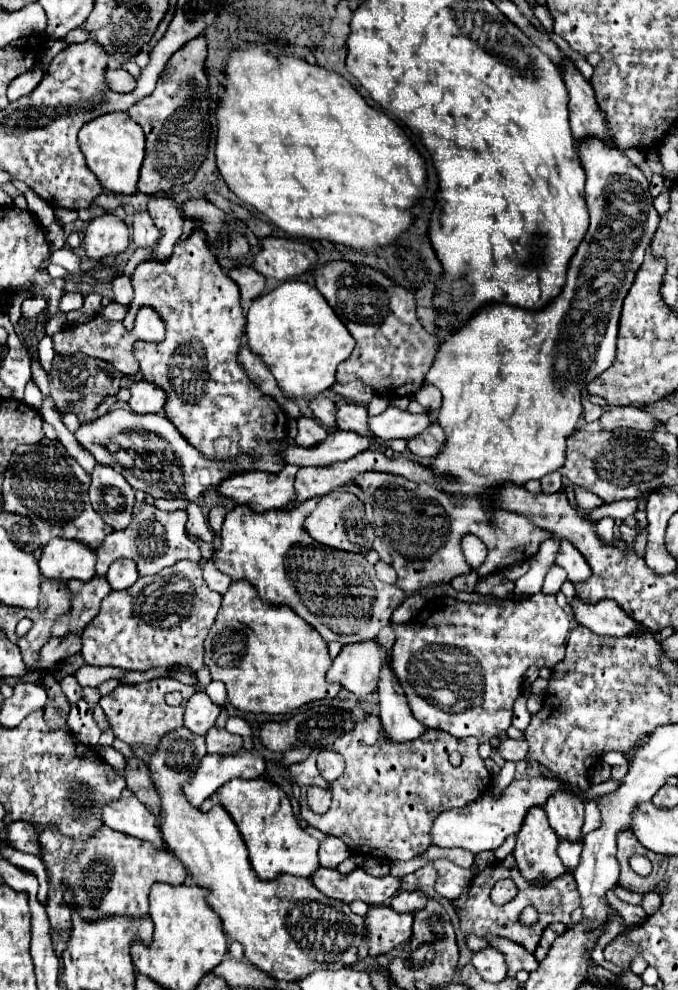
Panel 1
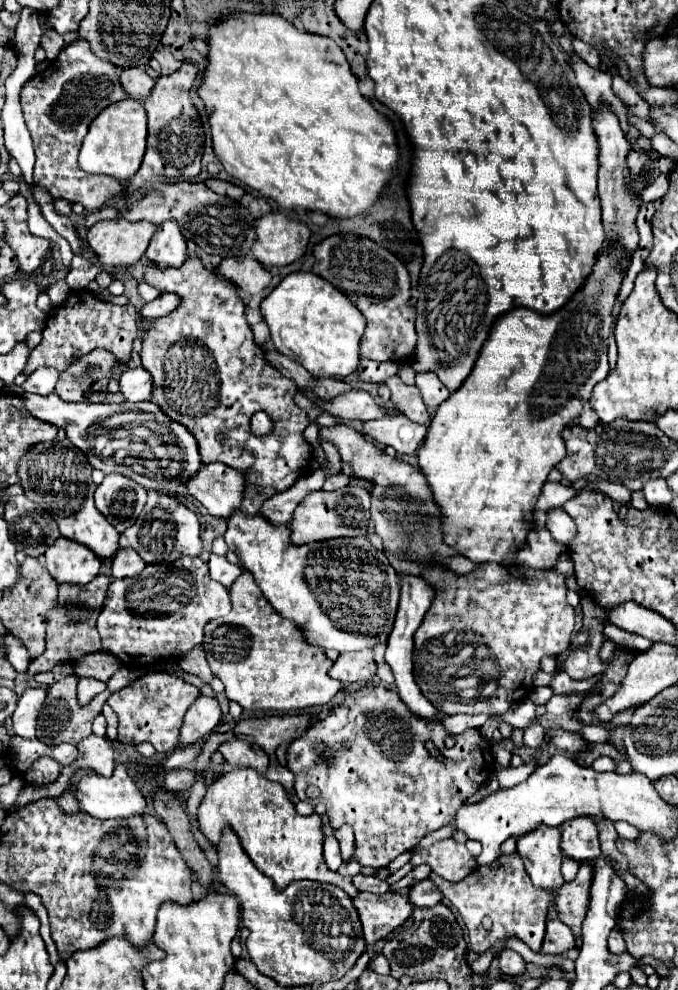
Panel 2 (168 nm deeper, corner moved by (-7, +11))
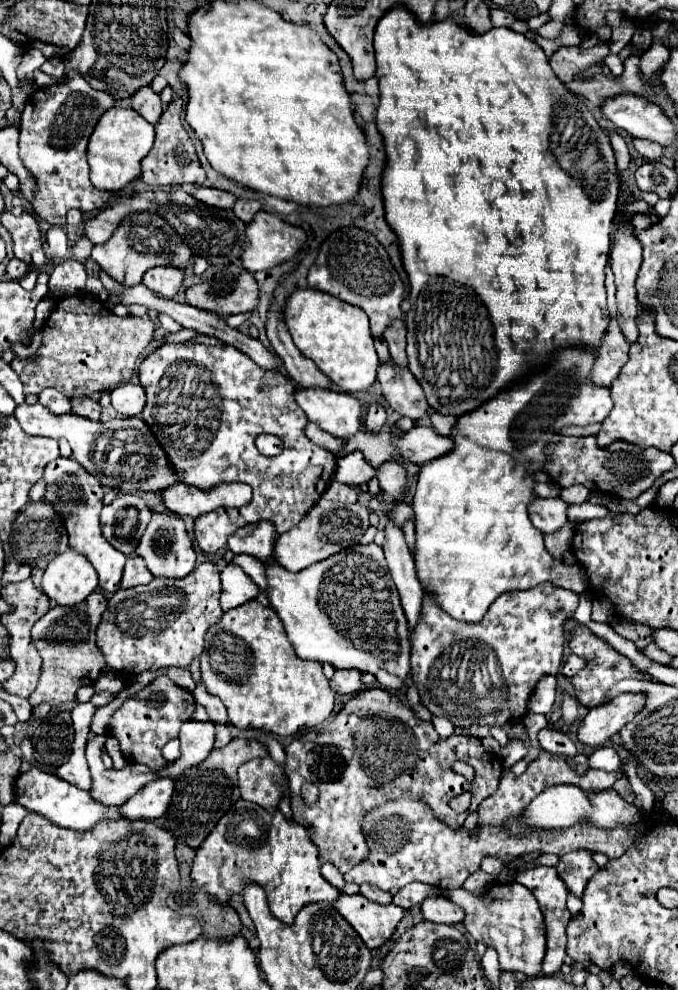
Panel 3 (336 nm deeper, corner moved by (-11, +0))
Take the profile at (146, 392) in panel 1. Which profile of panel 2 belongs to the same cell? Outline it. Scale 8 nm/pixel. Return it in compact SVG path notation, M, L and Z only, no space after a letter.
M143 367L123 371L117 381L119 381L119 391L123 393L127 401L149 401L151 399L153 379Z

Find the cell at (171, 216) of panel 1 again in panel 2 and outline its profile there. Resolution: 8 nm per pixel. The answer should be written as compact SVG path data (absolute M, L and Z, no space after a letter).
M165 221L151 237L145 251L147 261L163 267L179 267L187 259L187 245L179 231L177 221Z

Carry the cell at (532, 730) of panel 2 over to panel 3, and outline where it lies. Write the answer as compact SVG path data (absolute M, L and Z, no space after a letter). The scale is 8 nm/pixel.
M543 728L539 732L539 744L547 750L547 752L561 752L561 754L569 754L569 756L575 756L577 754L577 748L575 744L569 740L567 734L563 732L553 732L549 728Z

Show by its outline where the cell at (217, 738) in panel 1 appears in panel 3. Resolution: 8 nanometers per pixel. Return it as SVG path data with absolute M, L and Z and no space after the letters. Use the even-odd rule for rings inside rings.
M255 758L239 766L241 798L257 802L269 812L277 810L283 794L283 772L271 758ZM273 772L273 778L271 778Z

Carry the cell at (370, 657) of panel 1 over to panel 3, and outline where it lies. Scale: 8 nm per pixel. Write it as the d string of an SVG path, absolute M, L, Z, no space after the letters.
M351 668L351 670L335 670L333 678L331 678L331 688L339 694L357 694L365 688L365 684L361 682L361 674L359 670Z

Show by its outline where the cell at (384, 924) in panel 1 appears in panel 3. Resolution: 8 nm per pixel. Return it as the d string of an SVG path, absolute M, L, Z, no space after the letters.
M341 894L333 906L341 916L347 918L351 926L355 926L357 934L363 938L369 950L383 946L405 916L403 908L395 904L381 906L363 898L361 894Z

